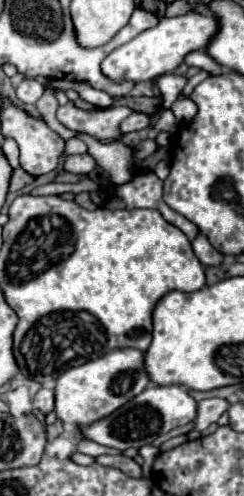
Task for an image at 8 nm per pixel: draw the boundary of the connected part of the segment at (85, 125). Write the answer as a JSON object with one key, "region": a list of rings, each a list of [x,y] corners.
{"region":[[[68,102],[66,106],[58,108],[56,118],[66,128],[86,132],[100,142],[112,142],[112,140],[120,138],[118,126],[130,114],[132,114],[132,110],[128,106],[114,106],[114,108],[106,108],[106,110],[96,108],[96,110],[86,112],[86,110],[78,110],[72,102]]]}

